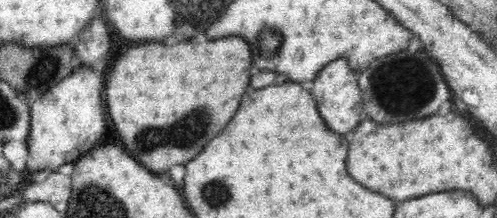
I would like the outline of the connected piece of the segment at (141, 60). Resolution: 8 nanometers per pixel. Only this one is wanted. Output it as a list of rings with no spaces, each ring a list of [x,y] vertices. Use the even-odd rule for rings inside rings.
[[[229,36],[229,38],[217,38],[217,40],[209,40],[205,44],[177,44],[177,46],[169,46],[169,44],[163,44],[163,42],[157,42],[157,44],[145,44],[145,46],[135,46],[135,48],[129,48],[115,64],[113,72],[109,74],[109,80],[107,80],[107,106],[109,106],[109,114],[119,130],[119,134],[123,136],[123,144],[125,148],[139,160],[145,164],[145,168],[153,170],[153,172],[165,172],[177,164],[177,162],[189,162],[191,158],[195,158],[217,134],[221,134],[221,130],[227,128],[227,124],[233,120],[233,116],[237,114],[239,110],[239,104],[241,104],[241,98],[245,94],[245,90],[249,88],[251,84],[251,72],[253,68],[253,50],[249,46],[249,42],[245,38],[239,36]]]

